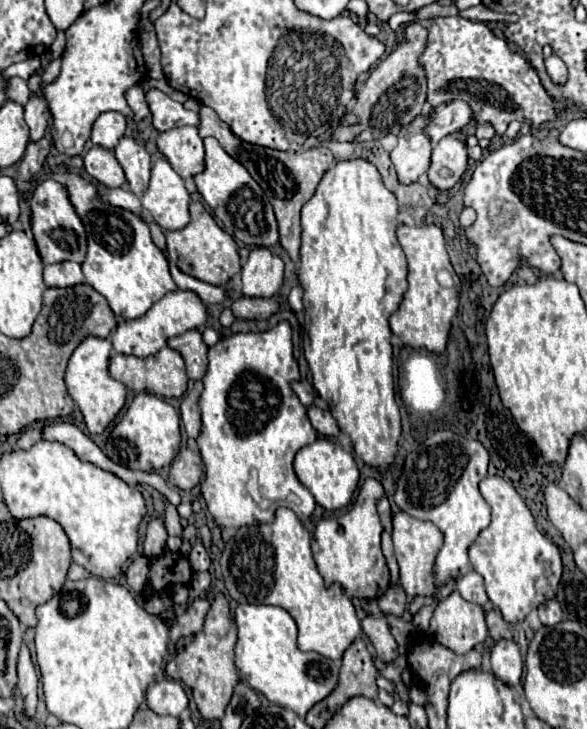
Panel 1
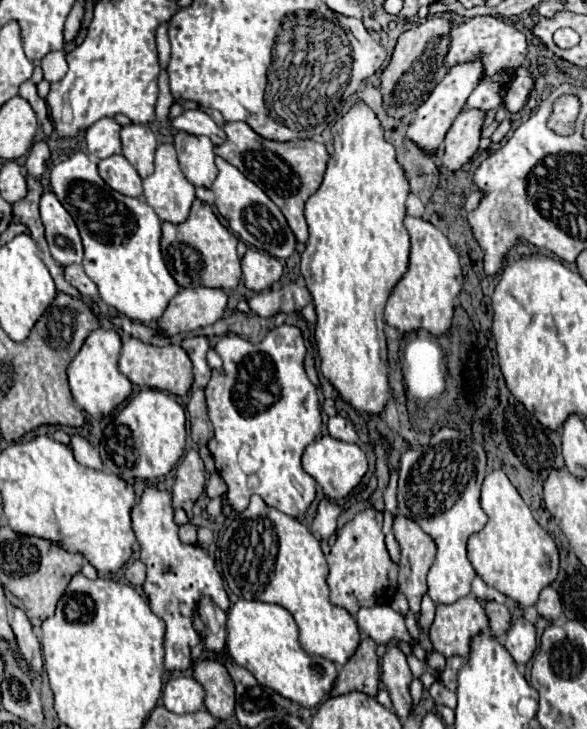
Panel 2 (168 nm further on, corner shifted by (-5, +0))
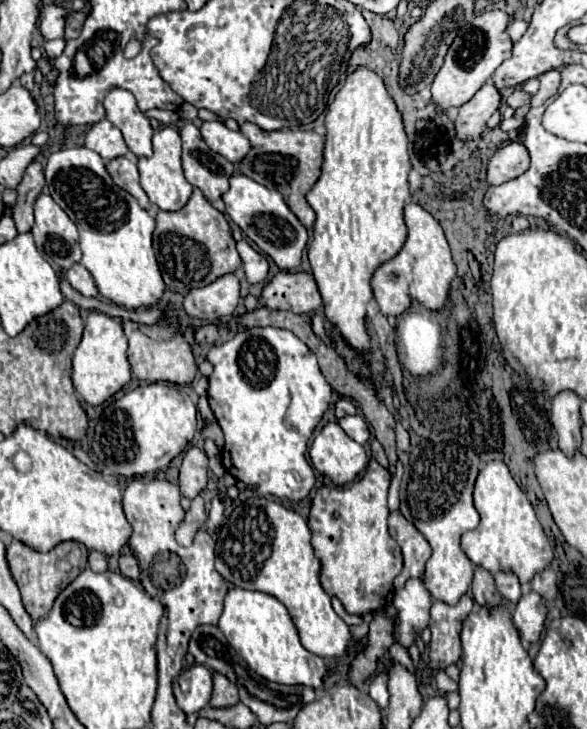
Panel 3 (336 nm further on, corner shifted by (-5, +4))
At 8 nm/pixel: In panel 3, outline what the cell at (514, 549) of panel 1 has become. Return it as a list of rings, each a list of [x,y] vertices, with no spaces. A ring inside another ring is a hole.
[[[488,462],[474,484],[474,508],[480,514],[480,524],[462,536],[464,554],[478,566],[496,574],[500,570],[518,572],[522,584],[552,560],[552,546],[534,514],[530,500],[514,482],[504,462]]]

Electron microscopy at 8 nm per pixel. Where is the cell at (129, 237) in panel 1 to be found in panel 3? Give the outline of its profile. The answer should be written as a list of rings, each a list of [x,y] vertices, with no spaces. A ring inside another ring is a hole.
[[[84,146],[52,152],[44,176],[50,196],[80,232],[80,264],[92,274],[100,294],[128,310],[152,306],[166,290],[152,248],[154,218],[138,206],[134,196],[112,182],[102,158]]]

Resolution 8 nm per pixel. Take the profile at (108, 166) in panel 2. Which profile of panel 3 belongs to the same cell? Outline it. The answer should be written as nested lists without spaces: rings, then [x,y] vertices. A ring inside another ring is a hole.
[[[128,156],[114,158],[114,160],[110,160],[106,164],[106,170],[110,172],[110,176],[112,176],[112,180],[114,180],[116,186],[120,186],[126,192],[130,192],[144,210],[150,210],[152,204],[150,204],[146,192],[142,190],[140,182],[138,182],[140,176],[138,176],[138,168],[136,168],[136,162],[134,160],[130,160]]]

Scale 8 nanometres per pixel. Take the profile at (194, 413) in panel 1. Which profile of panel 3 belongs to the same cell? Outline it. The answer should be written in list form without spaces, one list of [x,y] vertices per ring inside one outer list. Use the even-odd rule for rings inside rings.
[[[214,422],[212,426],[208,426],[208,428],[204,428],[204,430],[202,430],[202,436],[204,436],[204,438],[212,438],[212,440],[216,442],[216,446],[220,446],[220,448],[224,446],[224,436],[222,436],[222,430],[218,428],[216,422]]]

